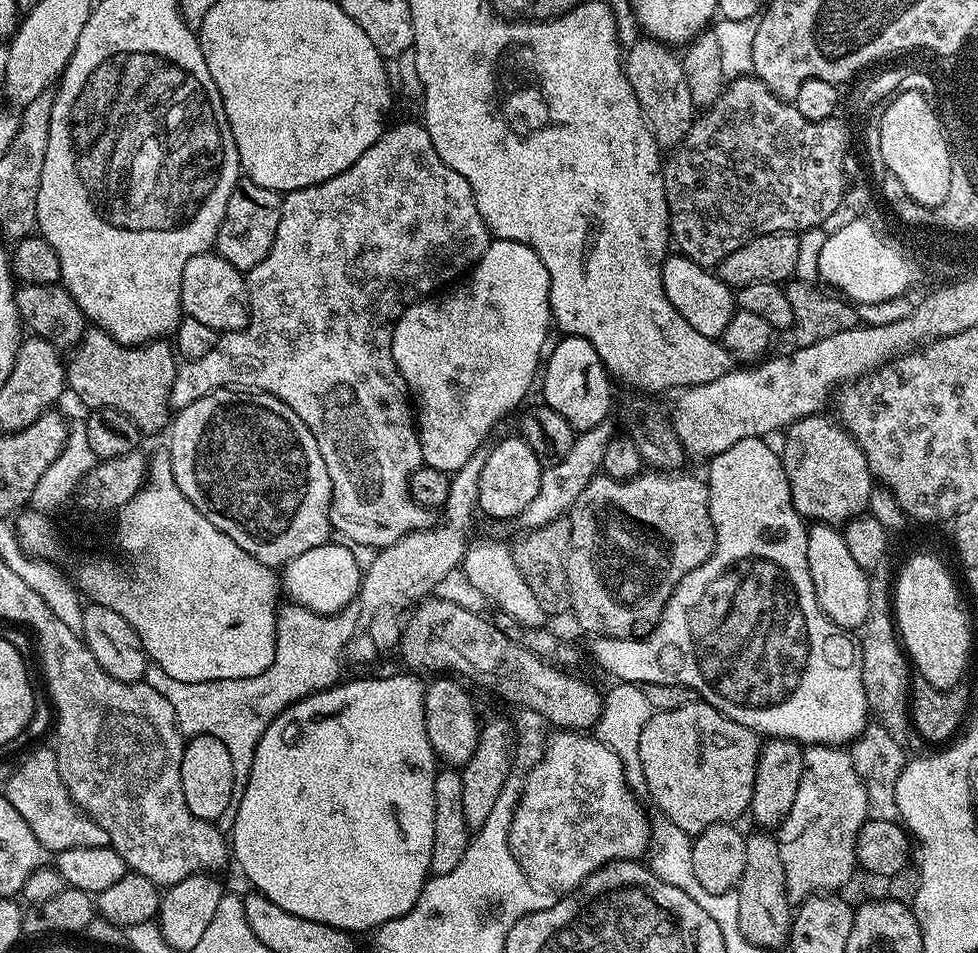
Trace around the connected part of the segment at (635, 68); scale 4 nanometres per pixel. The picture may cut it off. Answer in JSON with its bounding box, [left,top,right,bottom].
[624,38,696,150]

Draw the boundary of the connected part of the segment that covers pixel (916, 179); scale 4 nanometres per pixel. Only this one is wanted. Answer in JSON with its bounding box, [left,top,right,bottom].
[878,92,948,207]

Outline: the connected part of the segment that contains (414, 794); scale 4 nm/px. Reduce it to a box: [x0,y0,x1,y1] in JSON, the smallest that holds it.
[230,675,438,934]

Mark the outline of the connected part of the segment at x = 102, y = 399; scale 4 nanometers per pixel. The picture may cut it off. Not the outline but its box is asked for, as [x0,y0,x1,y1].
[66,326,177,433]

